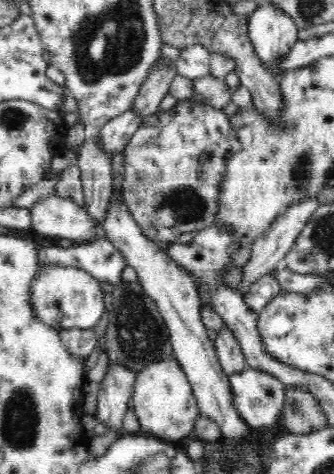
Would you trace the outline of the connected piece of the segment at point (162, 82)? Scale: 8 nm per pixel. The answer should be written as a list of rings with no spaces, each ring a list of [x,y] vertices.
[[[157,63],[151,67],[149,79],[143,83],[138,97],[134,99],[133,103],[135,112],[142,117],[144,123],[147,117],[150,117],[152,113],[159,109],[159,103],[161,103],[161,100],[169,91],[171,81],[177,77],[177,74],[176,67],[161,70]]]

